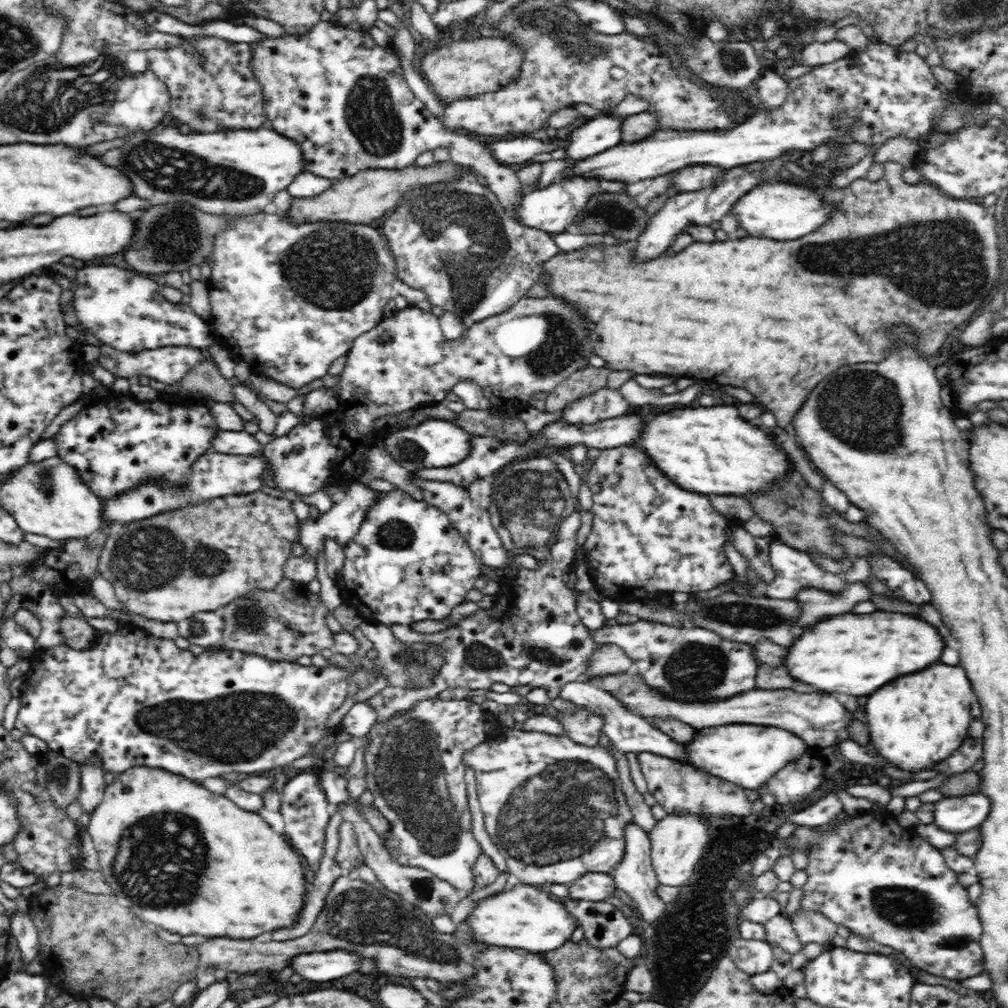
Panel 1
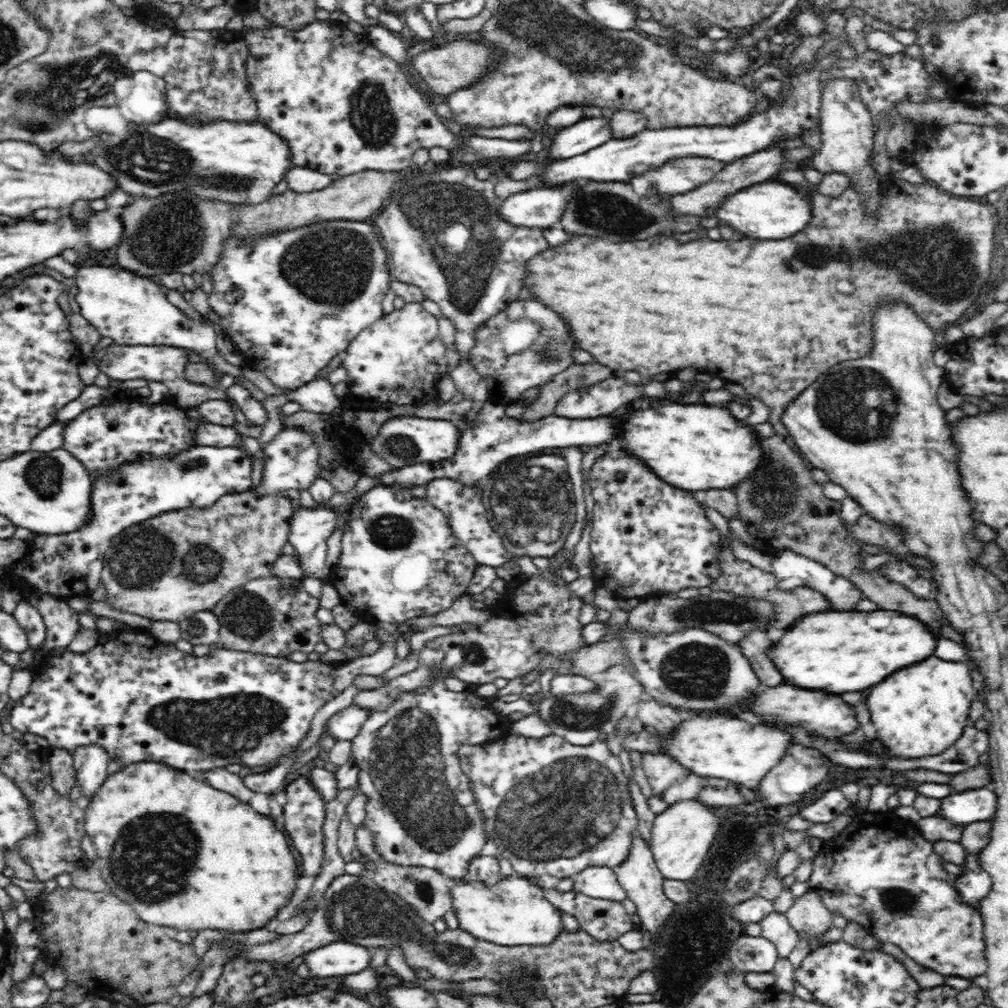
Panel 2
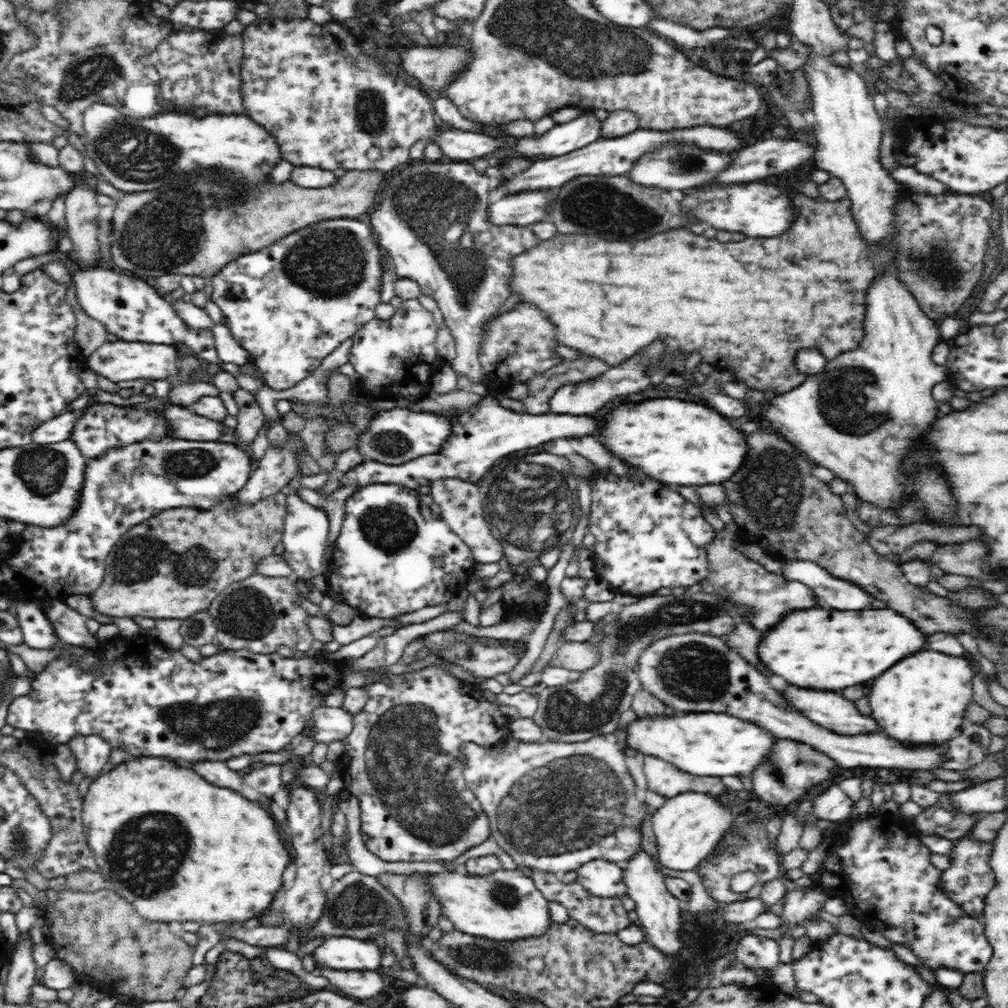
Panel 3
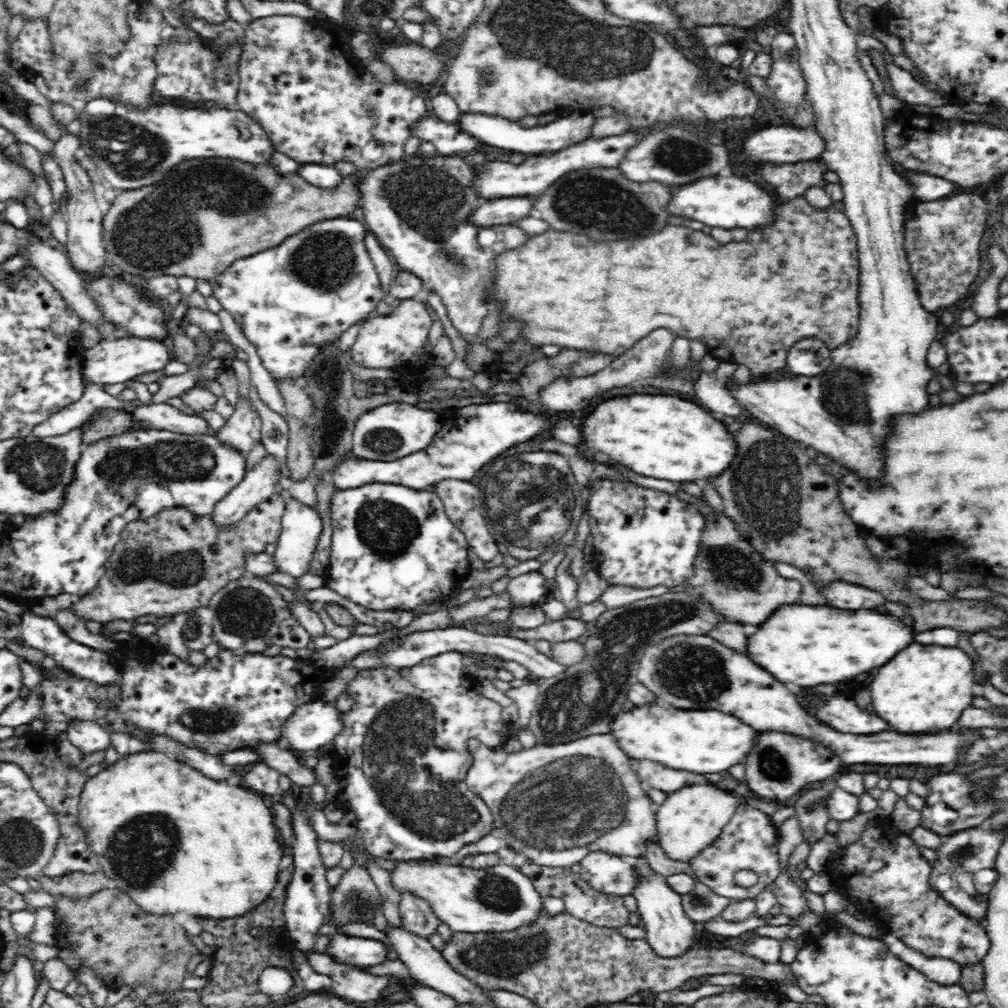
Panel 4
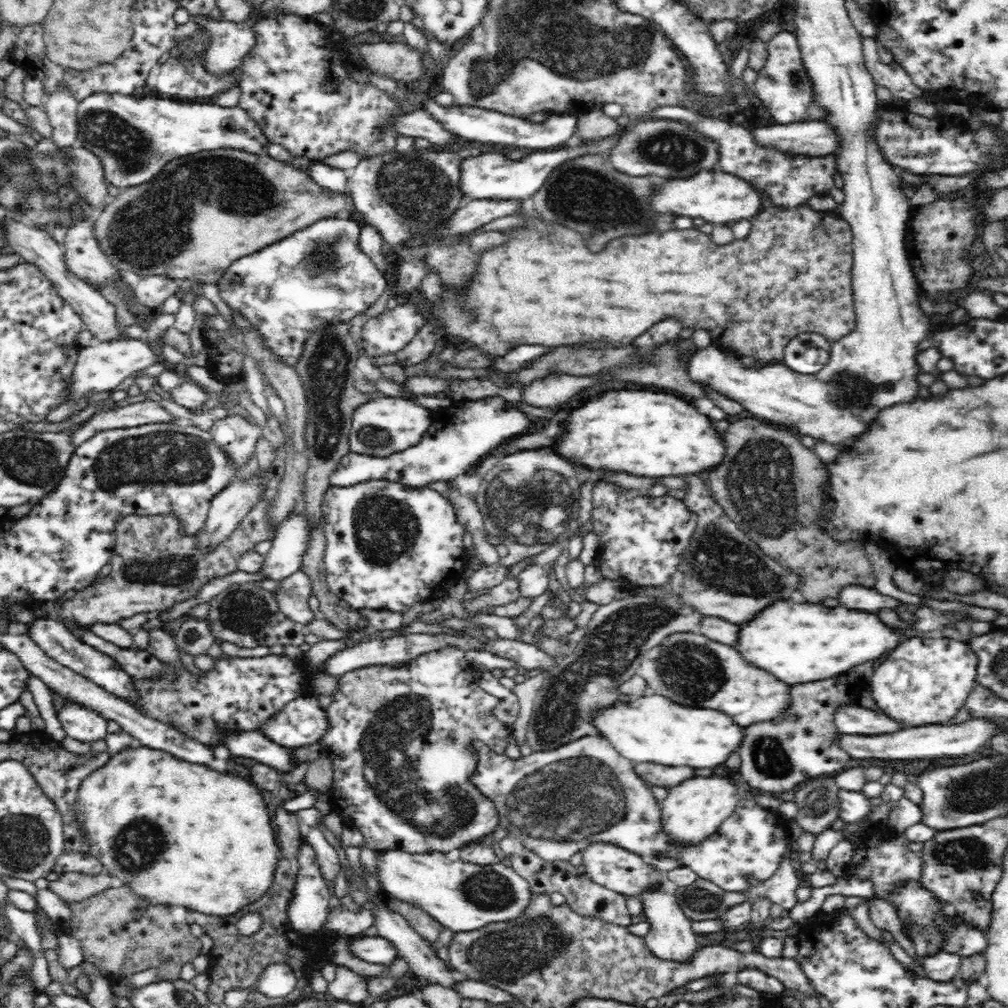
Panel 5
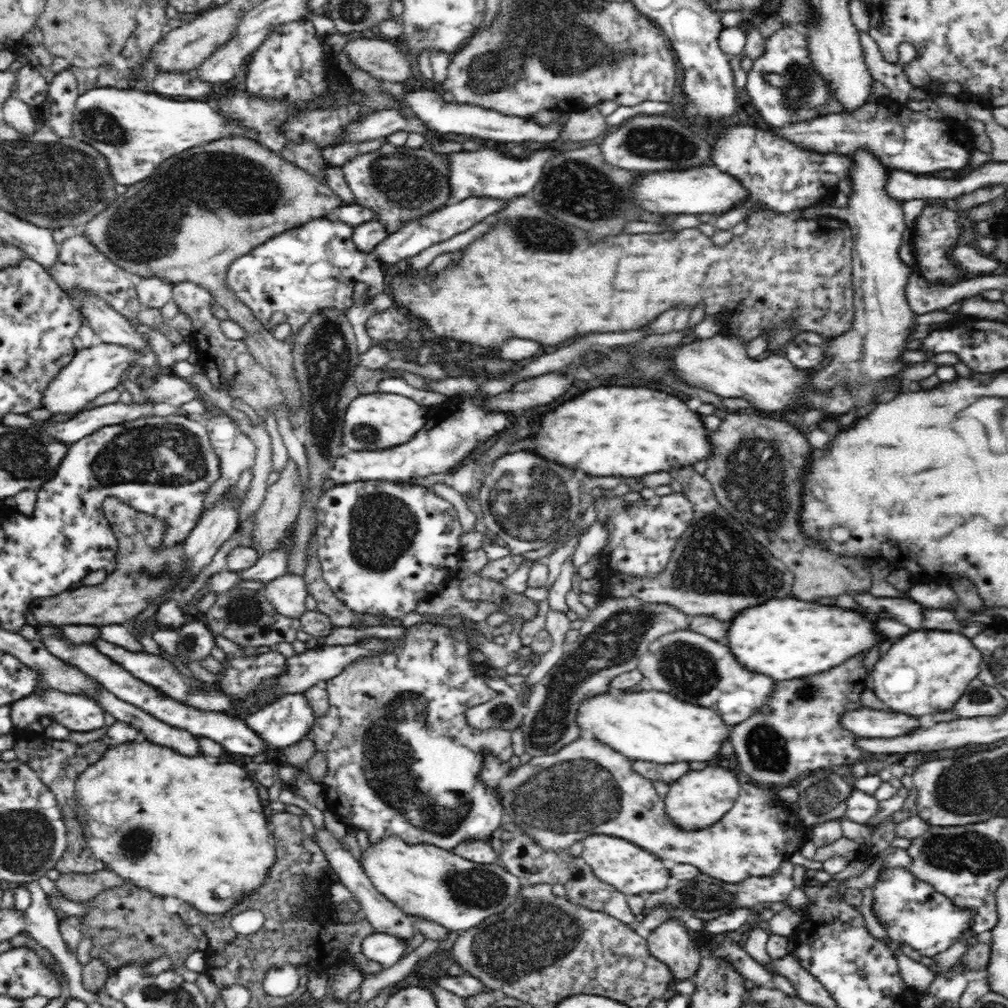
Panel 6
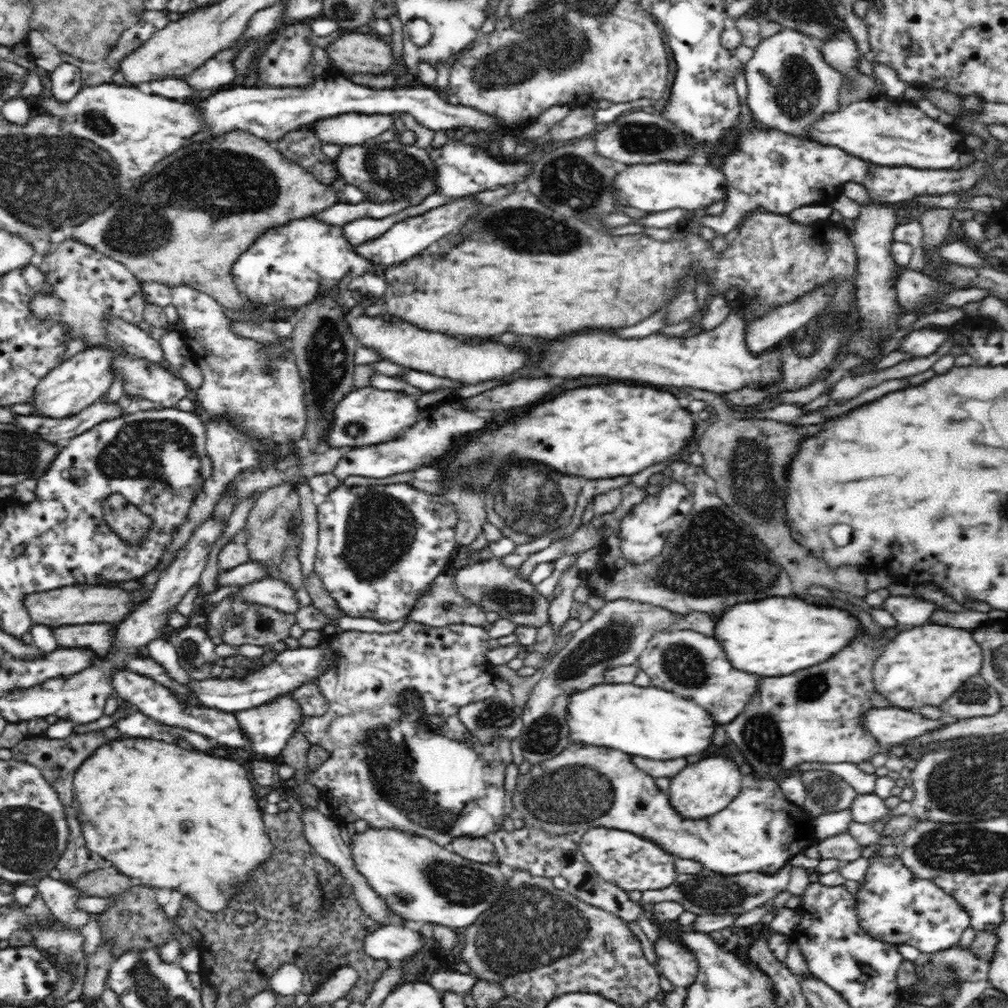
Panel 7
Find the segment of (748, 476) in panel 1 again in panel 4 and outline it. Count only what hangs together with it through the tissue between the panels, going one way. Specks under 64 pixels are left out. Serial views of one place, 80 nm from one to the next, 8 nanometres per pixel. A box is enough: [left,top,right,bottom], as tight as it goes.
[580,396,732,484]

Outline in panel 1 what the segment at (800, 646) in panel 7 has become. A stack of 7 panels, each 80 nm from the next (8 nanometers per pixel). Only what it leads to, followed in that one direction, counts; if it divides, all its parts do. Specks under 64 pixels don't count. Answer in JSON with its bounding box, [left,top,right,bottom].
[786,614,944,696]

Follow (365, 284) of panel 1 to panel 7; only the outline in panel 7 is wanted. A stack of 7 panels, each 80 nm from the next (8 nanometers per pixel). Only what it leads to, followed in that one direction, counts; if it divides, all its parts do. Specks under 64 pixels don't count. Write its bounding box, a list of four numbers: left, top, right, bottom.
[231,216,373,320]

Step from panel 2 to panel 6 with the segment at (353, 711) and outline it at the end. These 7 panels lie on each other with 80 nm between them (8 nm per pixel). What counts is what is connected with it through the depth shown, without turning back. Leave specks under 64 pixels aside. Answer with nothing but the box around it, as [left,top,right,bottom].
[245,693,318,750]

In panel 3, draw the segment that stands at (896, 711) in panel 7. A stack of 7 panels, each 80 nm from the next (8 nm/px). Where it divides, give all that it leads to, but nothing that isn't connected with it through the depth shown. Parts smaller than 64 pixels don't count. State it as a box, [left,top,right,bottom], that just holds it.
[782,684,878,736]

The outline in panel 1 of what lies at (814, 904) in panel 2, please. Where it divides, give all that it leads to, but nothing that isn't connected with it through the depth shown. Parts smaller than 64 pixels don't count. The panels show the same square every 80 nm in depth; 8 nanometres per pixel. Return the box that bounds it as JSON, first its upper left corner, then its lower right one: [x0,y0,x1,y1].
[790,909,838,948]

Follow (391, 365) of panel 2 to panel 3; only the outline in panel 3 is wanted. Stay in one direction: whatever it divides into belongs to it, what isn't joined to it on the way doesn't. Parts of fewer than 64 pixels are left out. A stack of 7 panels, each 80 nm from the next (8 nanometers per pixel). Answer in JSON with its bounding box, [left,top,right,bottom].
[346,299,445,404]

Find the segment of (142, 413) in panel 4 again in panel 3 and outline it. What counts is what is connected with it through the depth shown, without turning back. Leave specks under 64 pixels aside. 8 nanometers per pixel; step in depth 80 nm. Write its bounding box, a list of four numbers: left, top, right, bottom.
[163,403,226,442]

